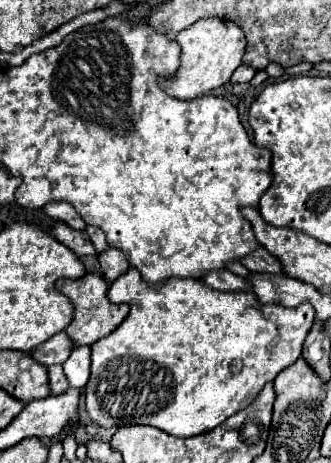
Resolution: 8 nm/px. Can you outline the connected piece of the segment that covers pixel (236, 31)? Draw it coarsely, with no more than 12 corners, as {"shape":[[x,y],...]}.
{"shape":[[216,16],[176,36],[172,78],[158,84],[196,100],[242,64],[244,32]]}

